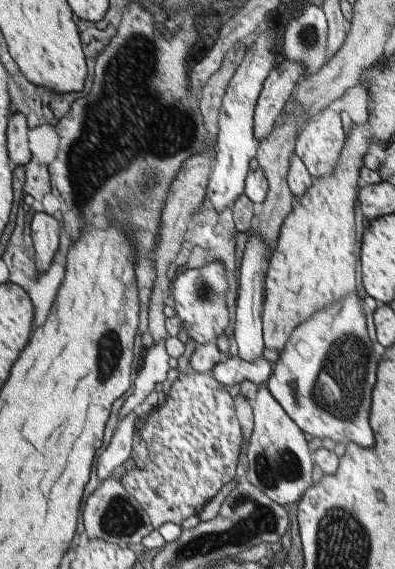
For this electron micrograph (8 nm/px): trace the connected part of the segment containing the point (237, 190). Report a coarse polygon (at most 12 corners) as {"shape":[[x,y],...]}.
{"shape":[[275,32],[250,36],[219,111],[206,201],[244,195],[257,155],[254,108],[274,66]]}

